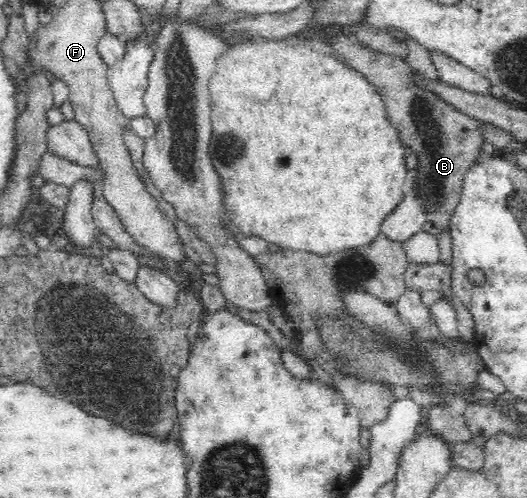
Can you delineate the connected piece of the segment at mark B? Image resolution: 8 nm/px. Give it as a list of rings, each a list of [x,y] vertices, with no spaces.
[[[337,34],[330,39],[329,44],[344,55],[352,68],[363,73],[376,86],[400,142],[417,156],[413,190],[424,202],[427,222],[423,230],[438,238],[440,234],[450,230],[452,216],[461,200],[464,178],[476,165],[480,148],[485,142],[480,121],[456,110],[440,100],[436,94],[416,86],[410,78],[413,69],[404,59],[372,51],[350,35]]]

